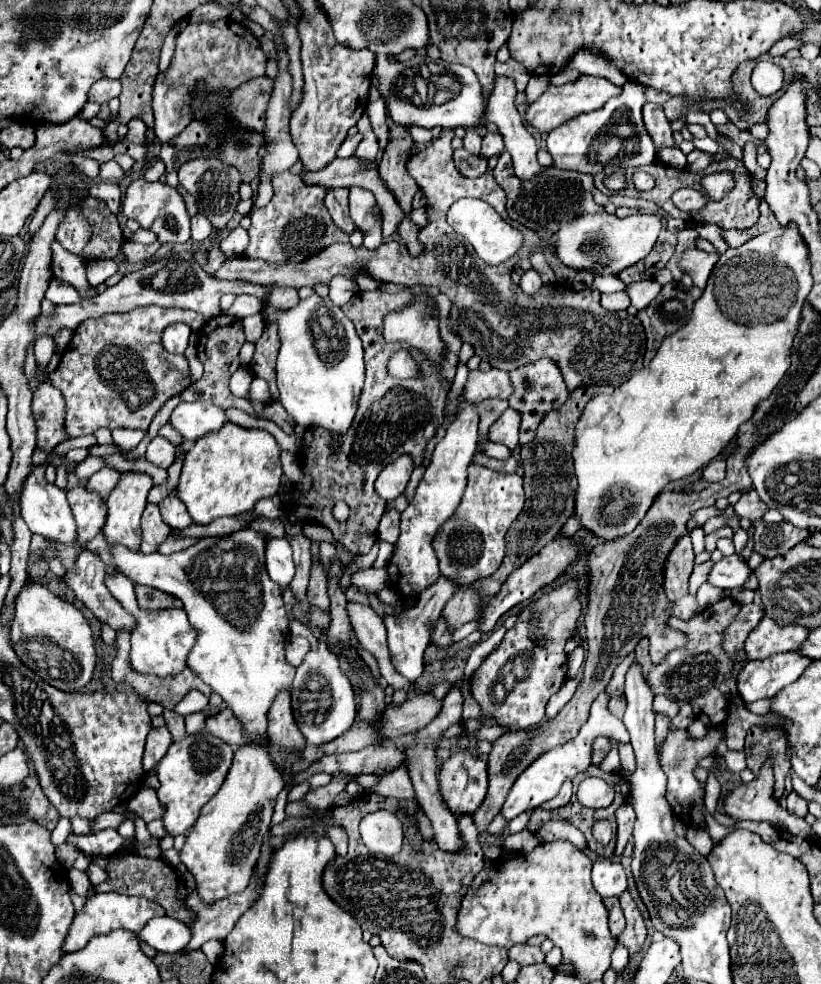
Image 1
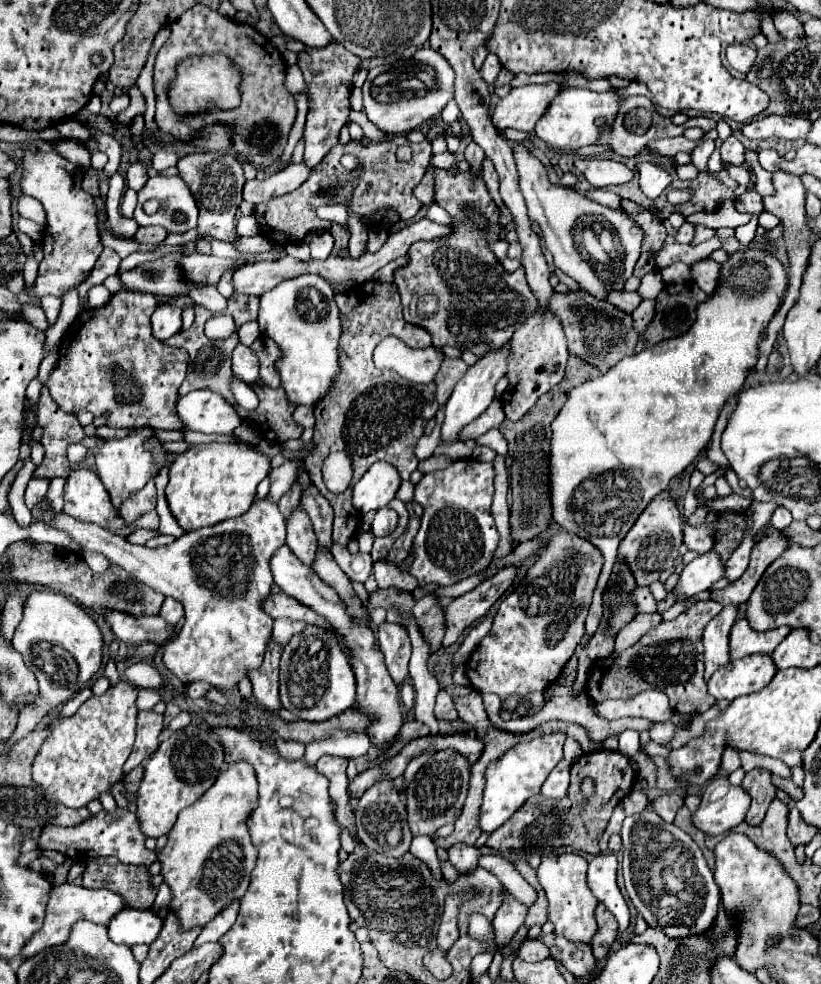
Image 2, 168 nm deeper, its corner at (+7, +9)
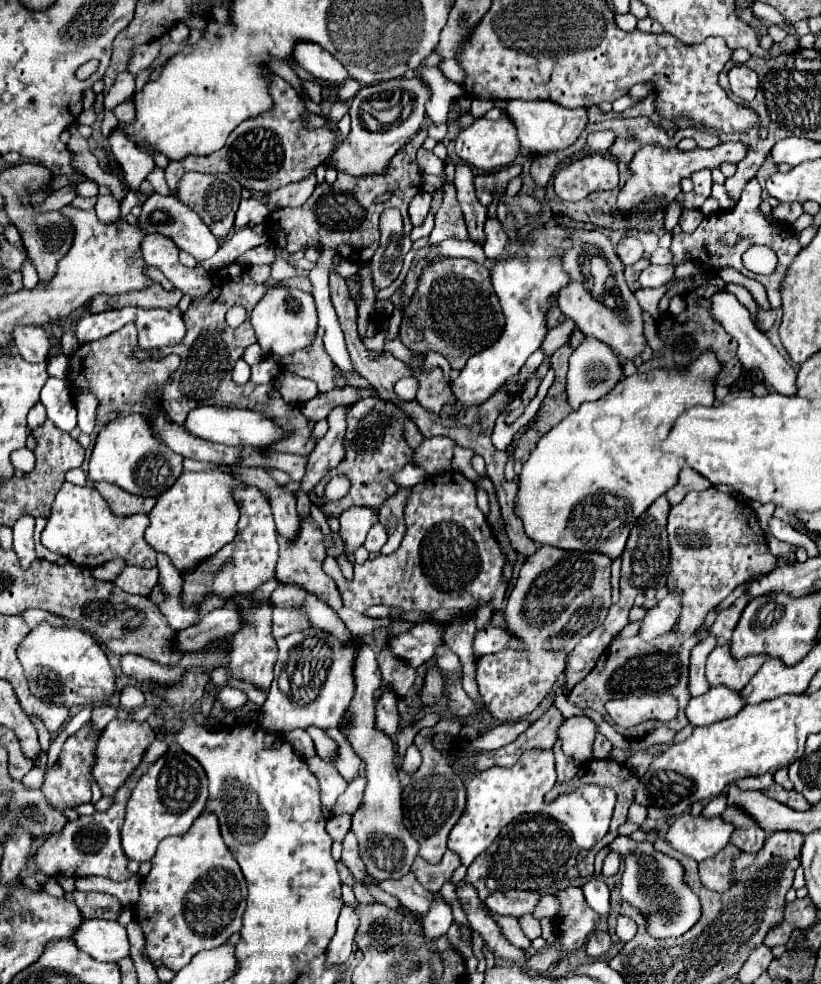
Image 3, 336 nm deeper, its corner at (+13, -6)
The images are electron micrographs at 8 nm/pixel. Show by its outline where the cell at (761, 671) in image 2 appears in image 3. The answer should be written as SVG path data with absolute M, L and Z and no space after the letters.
M711 687L707 693L693 697L687 705L687 719L689 723L703 727L703 725L711 725L717 723L721 719L733 717L735 713L741 711L741 707L747 705L743 703L743 697L739 695L739 691L731 691L729 687Z

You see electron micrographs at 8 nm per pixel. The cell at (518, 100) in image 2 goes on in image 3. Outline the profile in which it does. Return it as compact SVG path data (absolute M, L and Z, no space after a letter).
M505 113L497 121L481 117L461 131L455 151L465 163L469 161L485 171L505 167L519 153L515 123L511 123L511 117Z

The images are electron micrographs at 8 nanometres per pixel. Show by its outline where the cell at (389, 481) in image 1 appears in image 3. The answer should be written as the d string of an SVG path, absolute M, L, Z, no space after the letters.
M355 505L343 511L341 515L341 539L347 543L347 549L353 553L363 541L367 531L379 521L377 511L367 505Z

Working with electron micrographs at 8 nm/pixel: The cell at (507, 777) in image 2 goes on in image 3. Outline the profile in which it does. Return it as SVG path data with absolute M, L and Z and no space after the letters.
M529 749L525 751L513 767L491 767L487 771L475 773L467 787L467 807L463 817L449 833L447 847L453 849L463 865L471 865L471 861L483 853L507 827L515 817L523 813L545 813L545 793L553 789L557 779L555 773L555 755L553 749Z

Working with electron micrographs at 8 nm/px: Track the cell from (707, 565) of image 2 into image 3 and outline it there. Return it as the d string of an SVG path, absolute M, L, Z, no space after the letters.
M669 591L665 599L661 599L653 609L649 609L649 613L643 617L643 625L639 631L641 639L649 643L657 635L663 635L675 627L675 623L679 621L681 597L683 595L679 595L679 591Z

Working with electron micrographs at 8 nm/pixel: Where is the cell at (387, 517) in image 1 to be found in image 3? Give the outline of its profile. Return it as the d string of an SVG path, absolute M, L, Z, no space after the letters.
M375 523L375 525L369 529L369 533L367 533L365 547L367 547L369 551L377 553L377 551L381 551L381 547L383 547L385 543L387 543L387 531L385 531L385 527L383 527L381 523Z

